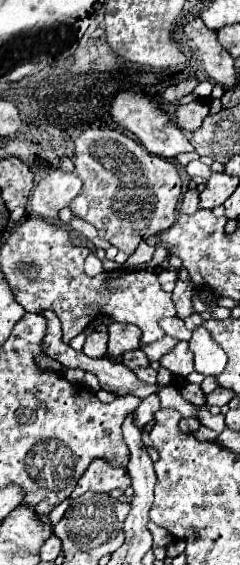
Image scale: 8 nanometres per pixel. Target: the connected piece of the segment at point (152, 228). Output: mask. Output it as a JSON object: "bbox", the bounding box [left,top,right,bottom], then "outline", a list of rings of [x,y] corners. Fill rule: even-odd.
{"bbox":[70,128,182,254],"outline":[[[112,128],[84,130],[74,144],[76,148],[72,162],[76,166],[76,174],[82,180],[82,190],[70,202],[70,210],[74,212],[74,216],[90,222],[98,230],[100,238],[108,240],[120,252],[134,254],[134,250],[142,240],[148,240],[150,236],[168,230],[176,222],[176,206],[182,196],[182,180],[172,162],[148,154],[146,150],[142,150],[142,144]]]}

